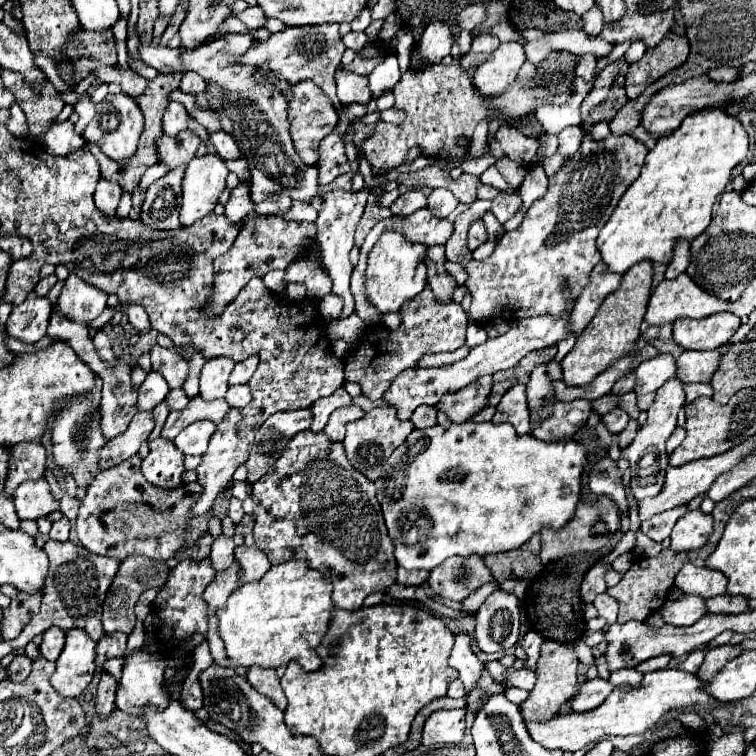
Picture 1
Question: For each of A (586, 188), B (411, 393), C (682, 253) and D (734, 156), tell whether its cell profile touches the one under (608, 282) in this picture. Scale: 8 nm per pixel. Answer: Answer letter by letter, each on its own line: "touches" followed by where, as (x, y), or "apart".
A: touches (584, 287)
B: touches (568, 323)
C: apart
D: touches (610, 269)

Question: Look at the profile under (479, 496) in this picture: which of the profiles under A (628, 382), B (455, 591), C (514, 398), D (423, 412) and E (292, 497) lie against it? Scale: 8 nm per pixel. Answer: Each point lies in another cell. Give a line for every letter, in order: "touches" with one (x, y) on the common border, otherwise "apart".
A: apart
B: touches (458, 556)
C: touches (512, 426)
D: touches (426, 428)
E: touches (385, 524)

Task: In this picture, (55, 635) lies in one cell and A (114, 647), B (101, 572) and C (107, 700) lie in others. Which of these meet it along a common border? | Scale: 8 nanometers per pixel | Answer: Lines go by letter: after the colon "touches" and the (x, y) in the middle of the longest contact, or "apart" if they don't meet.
A: apart
B: touches (54, 626)
C: apart

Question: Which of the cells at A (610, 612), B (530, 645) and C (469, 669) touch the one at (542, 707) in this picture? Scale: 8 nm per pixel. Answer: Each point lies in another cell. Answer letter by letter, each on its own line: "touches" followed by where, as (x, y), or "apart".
A: apart
B: touches (539, 654)
C: apart

